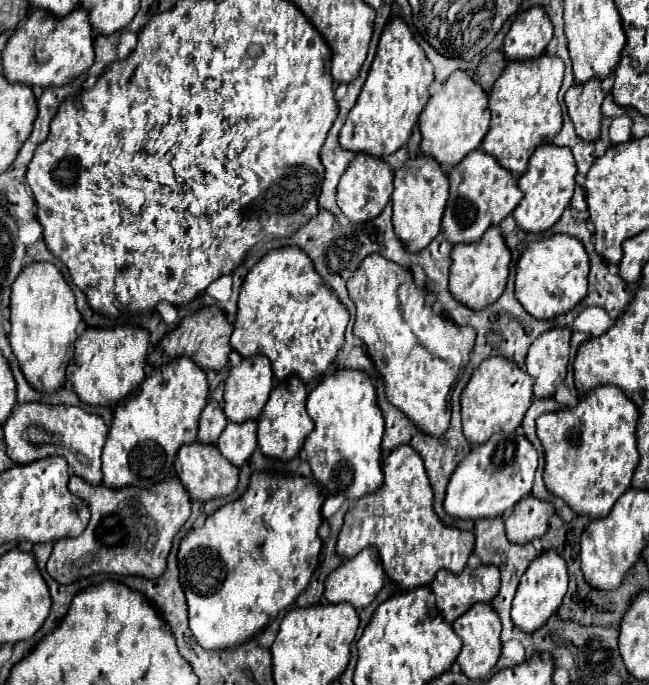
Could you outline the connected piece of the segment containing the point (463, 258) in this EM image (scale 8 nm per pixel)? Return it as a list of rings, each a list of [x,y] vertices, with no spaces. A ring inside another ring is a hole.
[[[493,226],[493,230],[487,230],[485,238],[481,238],[481,242],[475,242],[473,246],[453,246],[451,260],[453,264],[449,274],[449,292],[463,306],[469,306],[471,310],[483,310],[503,294],[509,278],[511,252],[505,246],[505,238],[499,226]]]

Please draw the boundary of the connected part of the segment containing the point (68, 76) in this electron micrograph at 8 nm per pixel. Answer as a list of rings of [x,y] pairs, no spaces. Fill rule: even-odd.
[[[83,8],[73,10],[65,18],[55,18],[47,10],[35,10],[31,18],[15,30],[9,38],[3,54],[1,66],[3,76],[9,82],[21,82],[27,86],[63,86],[75,80],[93,64],[93,36],[89,26],[89,16]]]

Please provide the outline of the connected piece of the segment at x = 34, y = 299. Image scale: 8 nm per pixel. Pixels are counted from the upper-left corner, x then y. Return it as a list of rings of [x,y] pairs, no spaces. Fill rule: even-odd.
[[[49,262],[27,264],[11,292],[11,348],[25,380],[39,392],[57,392],[65,384],[65,368],[73,358],[81,314],[61,270]]]

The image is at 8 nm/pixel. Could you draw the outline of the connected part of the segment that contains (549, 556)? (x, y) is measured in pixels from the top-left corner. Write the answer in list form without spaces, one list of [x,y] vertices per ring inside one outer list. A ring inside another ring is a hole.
[[[547,550],[541,556],[537,556],[529,570],[521,576],[515,600],[513,600],[513,608],[511,608],[511,620],[515,622],[515,626],[519,626],[523,632],[533,632],[539,626],[543,626],[543,622],[557,612],[557,608],[561,606],[561,600],[567,592],[567,584],[569,584],[569,576],[567,576],[567,564],[563,560],[563,556],[559,556],[555,550]]]

